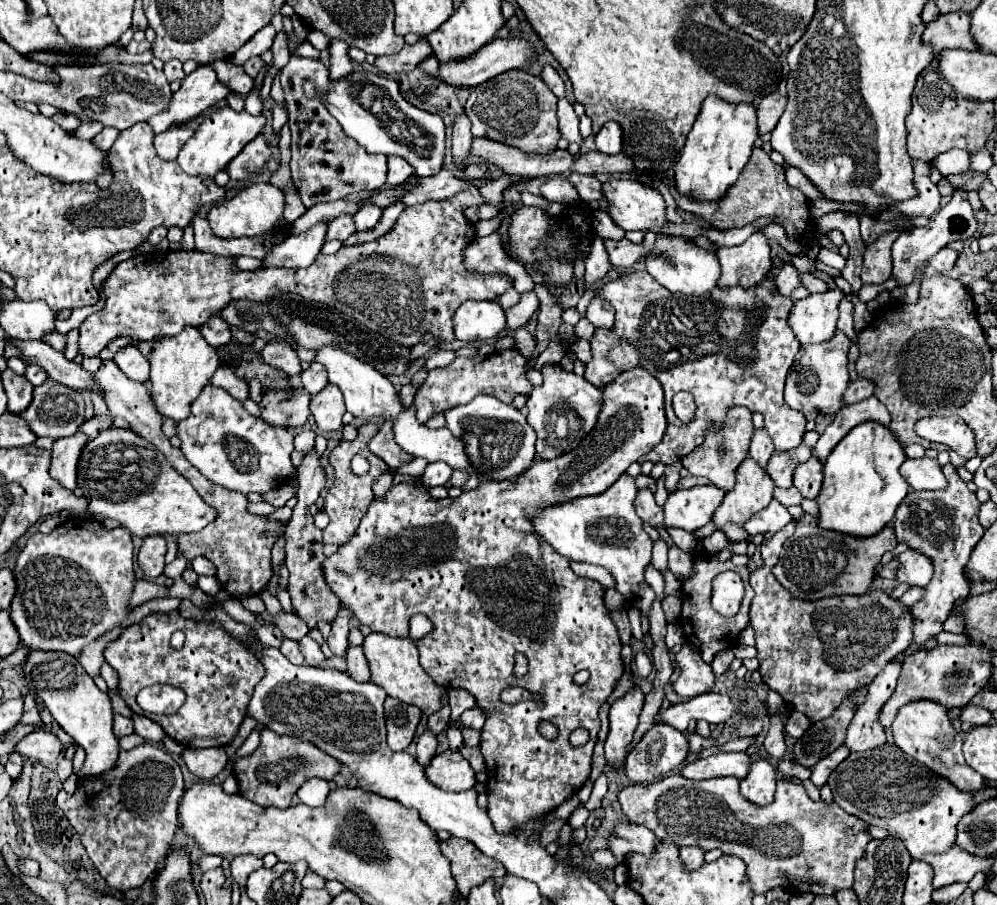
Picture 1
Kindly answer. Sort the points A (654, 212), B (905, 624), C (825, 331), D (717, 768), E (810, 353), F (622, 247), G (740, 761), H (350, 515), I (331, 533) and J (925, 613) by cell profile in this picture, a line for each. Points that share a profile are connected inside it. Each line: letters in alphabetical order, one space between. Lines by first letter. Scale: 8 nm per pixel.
A
B
C
D G
E
F
H I
J

